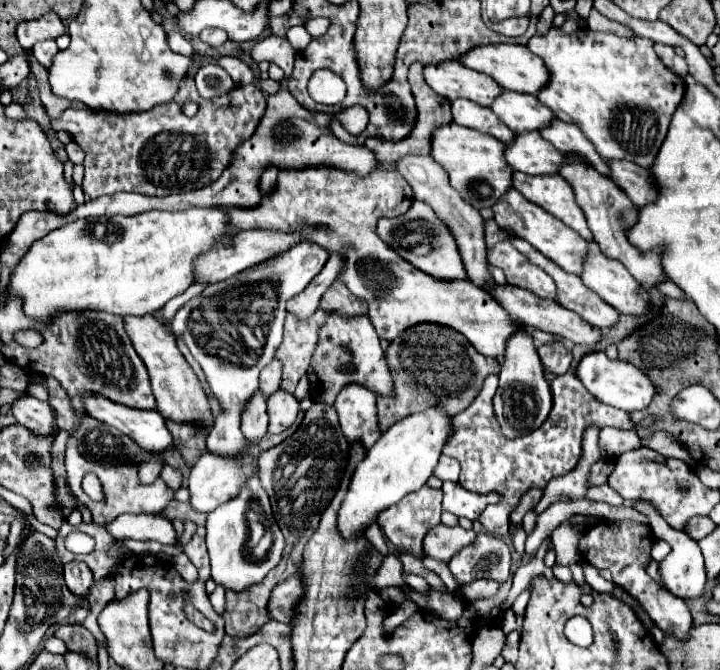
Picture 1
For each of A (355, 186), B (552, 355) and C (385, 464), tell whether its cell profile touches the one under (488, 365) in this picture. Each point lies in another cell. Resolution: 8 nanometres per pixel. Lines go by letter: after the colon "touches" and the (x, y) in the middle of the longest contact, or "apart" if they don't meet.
A: touches (452, 328)
B: apart
C: touches (417, 412)

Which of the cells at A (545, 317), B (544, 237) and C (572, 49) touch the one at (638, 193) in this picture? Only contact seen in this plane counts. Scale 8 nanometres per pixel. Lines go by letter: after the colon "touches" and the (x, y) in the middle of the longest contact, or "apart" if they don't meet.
A: apart
B: apart
C: touches (629, 160)

